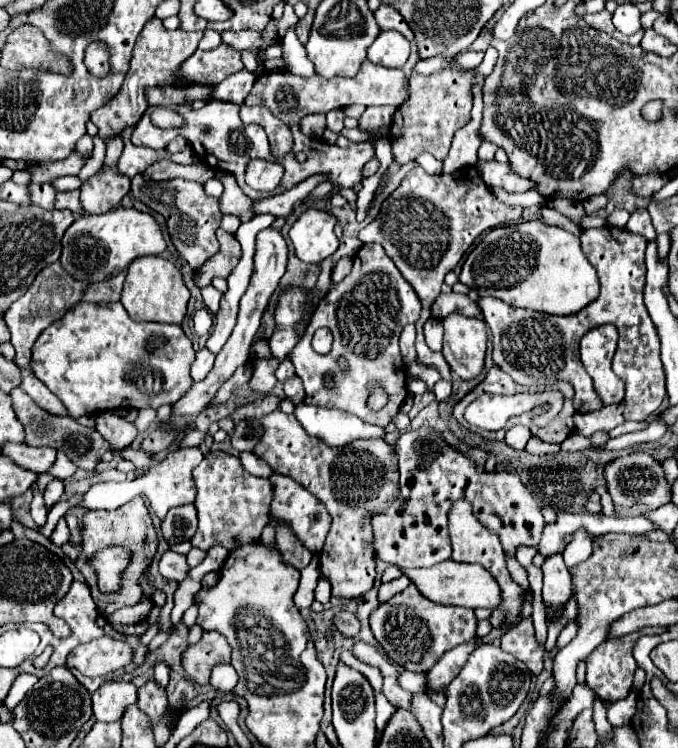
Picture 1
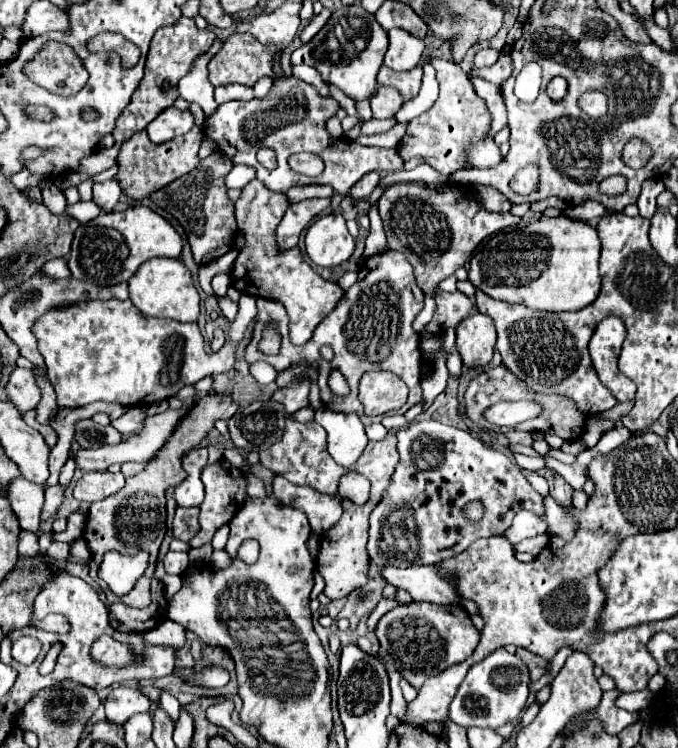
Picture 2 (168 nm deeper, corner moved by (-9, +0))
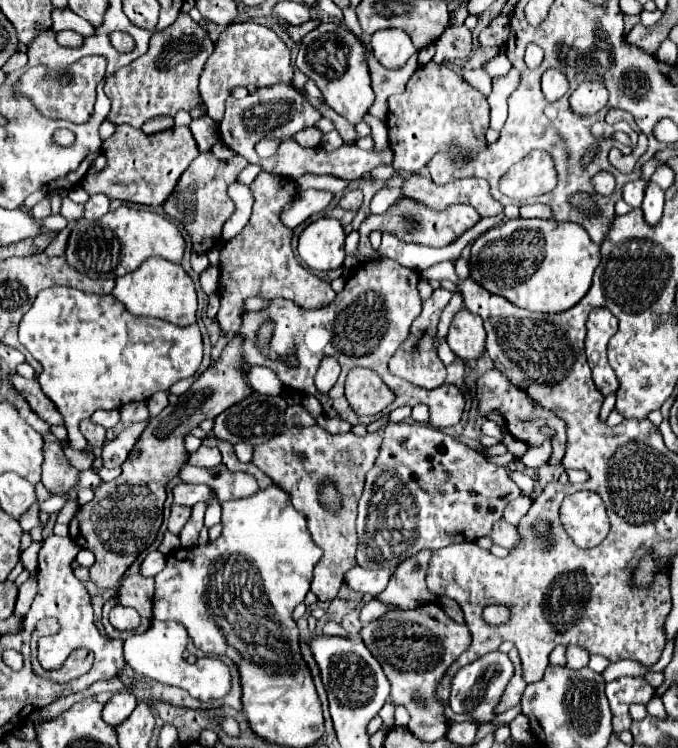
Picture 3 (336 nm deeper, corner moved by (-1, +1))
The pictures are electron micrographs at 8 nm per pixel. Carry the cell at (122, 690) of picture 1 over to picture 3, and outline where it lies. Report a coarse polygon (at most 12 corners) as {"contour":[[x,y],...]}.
{"contour":[[117,692],[103,708],[103,720],[119,726],[135,710],[129,692]]}

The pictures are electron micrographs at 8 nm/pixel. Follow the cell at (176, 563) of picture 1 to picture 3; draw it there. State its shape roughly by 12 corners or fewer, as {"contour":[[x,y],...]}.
{"contour":[[153,550],[141,562],[141,576],[155,576],[165,568],[165,554]]}

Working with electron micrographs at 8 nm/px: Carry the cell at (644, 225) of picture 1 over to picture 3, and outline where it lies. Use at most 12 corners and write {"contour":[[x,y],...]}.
{"contour":[[645,180],[627,182],[623,200],[633,208],[641,206]]}

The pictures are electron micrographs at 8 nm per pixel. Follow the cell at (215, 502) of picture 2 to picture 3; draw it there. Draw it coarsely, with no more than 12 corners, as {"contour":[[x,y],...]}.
{"contour":[[195,504],[179,532],[181,548],[193,548],[203,528],[205,504]]}

